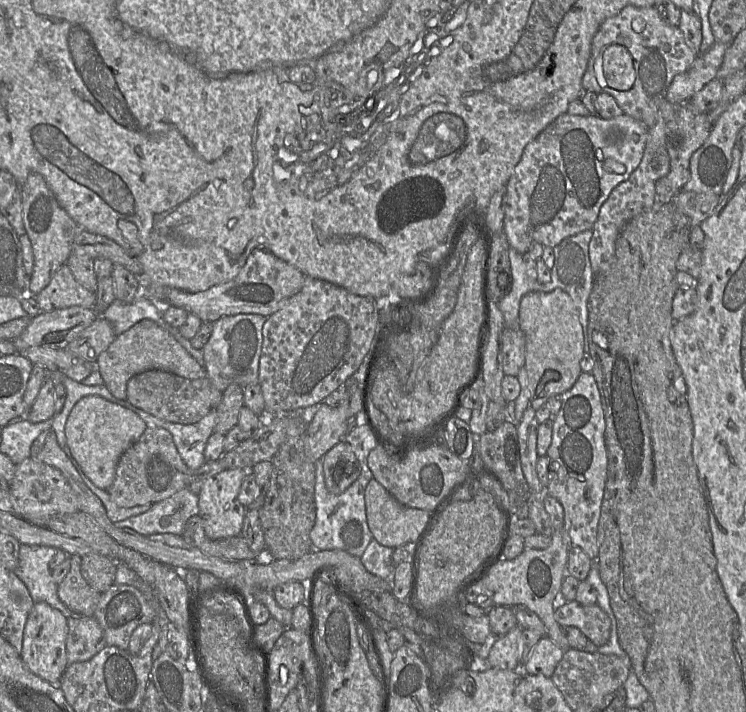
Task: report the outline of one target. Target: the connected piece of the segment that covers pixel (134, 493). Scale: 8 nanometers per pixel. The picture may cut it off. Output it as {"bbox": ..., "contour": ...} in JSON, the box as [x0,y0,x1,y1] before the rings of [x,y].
{"bbox":[107,427,225,508],"contour":[[[147,427],[140,438],[121,455],[114,482],[107,493],[112,502],[121,508],[158,503],[188,487],[195,479],[207,479],[225,469],[220,459],[206,461],[196,470],[189,469],[180,457],[170,432],[164,428]]]}

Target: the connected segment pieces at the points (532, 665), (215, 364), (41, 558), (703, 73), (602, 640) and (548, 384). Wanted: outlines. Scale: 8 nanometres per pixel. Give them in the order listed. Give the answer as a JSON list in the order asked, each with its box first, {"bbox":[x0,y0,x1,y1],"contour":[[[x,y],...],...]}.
[{"bbox":[525,636,564,677],"contour":[[[542,636],[525,664],[526,672],[551,677],[563,653],[564,651],[548,636]]]},{"bbox":[202,313,267,392],"contour":[[[240,313],[219,318],[213,323],[212,333],[202,348],[206,377],[221,392],[231,384],[243,388],[258,383],[262,352],[262,328],[267,317],[259,314]]]},{"bbox":[14,544,72,618],"contour":[[[21,544],[18,566],[14,573],[25,584],[34,603],[46,602],[68,618],[72,614],[59,599],[58,584],[54,581],[49,568],[49,562],[57,551],[57,548],[49,546]]]},{"bbox":[667,42,728,106],"contour":[[[716,42],[703,54],[698,54],[689,69],[676,75],[667,90],[667,100],[678,106],[689,102],[708,82],[716,78],[728,45]]]},{"bbox":[554,601,611,646],"contour":[[[568,601],[554,611],[560,626],[577,627],[595,646],[607,643],[611,633],[608,615],[597,605]]]},{"bbox":[519,288,584,410],"contour":[[[560,288],[551,292],[533,291],[525,294],[520,301],[519,324],[526,339],[525,369],[530,391],[530,407],[537,410],[550,397],[571,389],[582,373],[580,361],[584,354],[583,329],[571,297]]]}]

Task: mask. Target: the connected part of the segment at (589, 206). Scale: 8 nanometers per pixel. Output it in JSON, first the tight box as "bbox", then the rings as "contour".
{"bbox":[504,113,646,254],"contour":[[[569,113],[562,114],[556,118],[525,147],[520,161],[515,166],[507,182],[505,191],[504,233],[507,237],[510,247],[514,248],[521,254],[524,254],[528,251],[532,242],[539,242],[543,246],[554,248],[563,239],[592,229],[598,218],[602,204],[608,199],[612,190],[620,183],[626,181],[630,177],[631,173],[639,166],[643,157],[646,140],[646,126],[642,122],[625,113],[611,119],[603,119],[599,115],[590,114],[588,116],[579,116],[571,115]]]}

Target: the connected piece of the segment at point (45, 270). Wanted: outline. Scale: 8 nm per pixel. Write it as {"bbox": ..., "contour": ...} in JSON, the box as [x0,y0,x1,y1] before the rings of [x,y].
{"bbox":[21,173,80,296],"contour":[[[31,173],[21,187],[22,216],[26,234],[33,249],[34,267],[28,279],[27,293],[35,296],[51,281],[55,272],[66,263],[80,227],[60,206],[45,179]]]}

